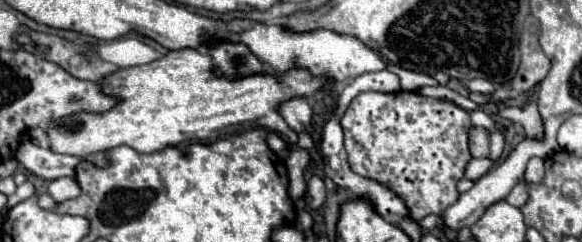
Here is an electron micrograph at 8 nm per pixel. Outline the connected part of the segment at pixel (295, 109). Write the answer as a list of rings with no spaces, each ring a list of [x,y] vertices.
[[[291,97],[279,105],[279,115],[285,119],[285,123],[301,133],[311,133],[311,107],[305,97]]]

